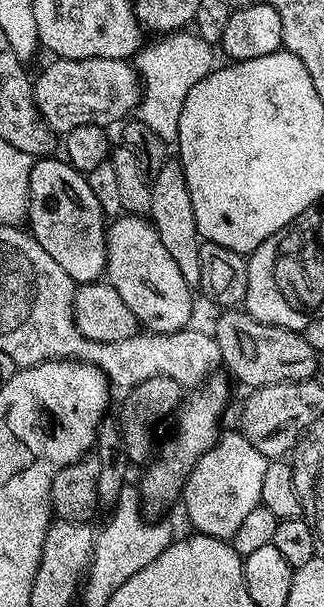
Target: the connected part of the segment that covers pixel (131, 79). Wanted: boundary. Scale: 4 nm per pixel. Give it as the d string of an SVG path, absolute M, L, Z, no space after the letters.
M55 58L40 72L39 78L34 79L35 103L39 115L47 122L47 127L56 135L67 134L81 124L110 127L110 122L122 123L127 114L138 107L141 97L141 81L138 71L126 58L86 58L73 60L72 58Z

